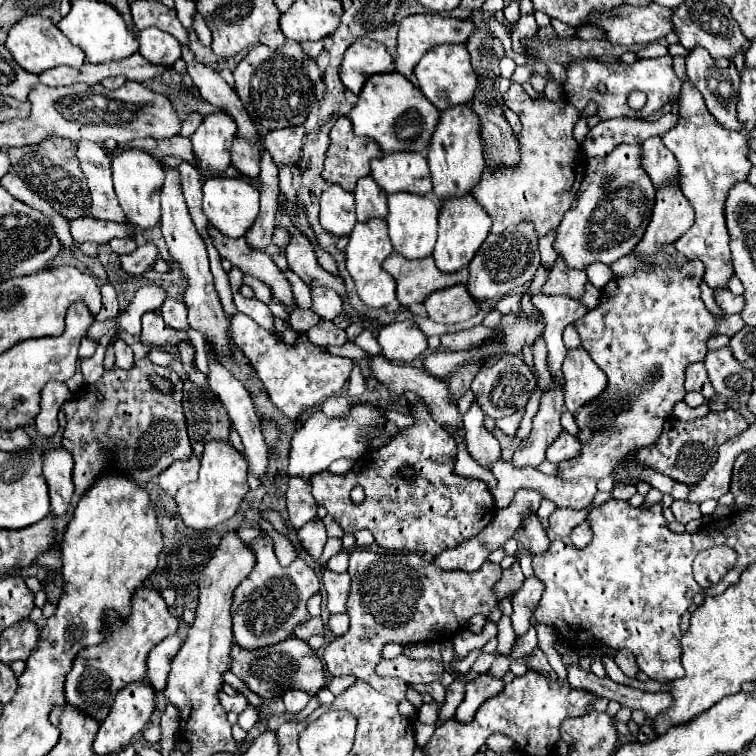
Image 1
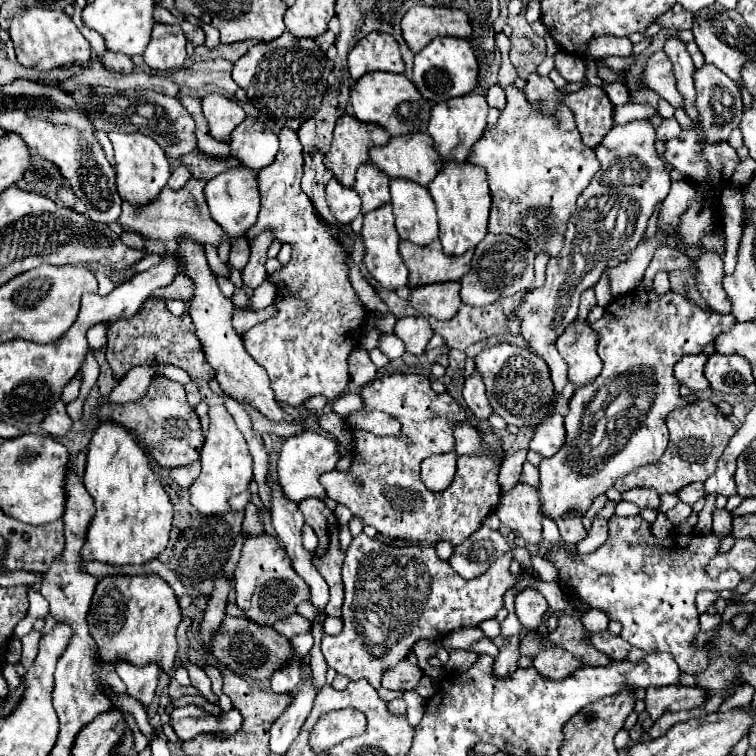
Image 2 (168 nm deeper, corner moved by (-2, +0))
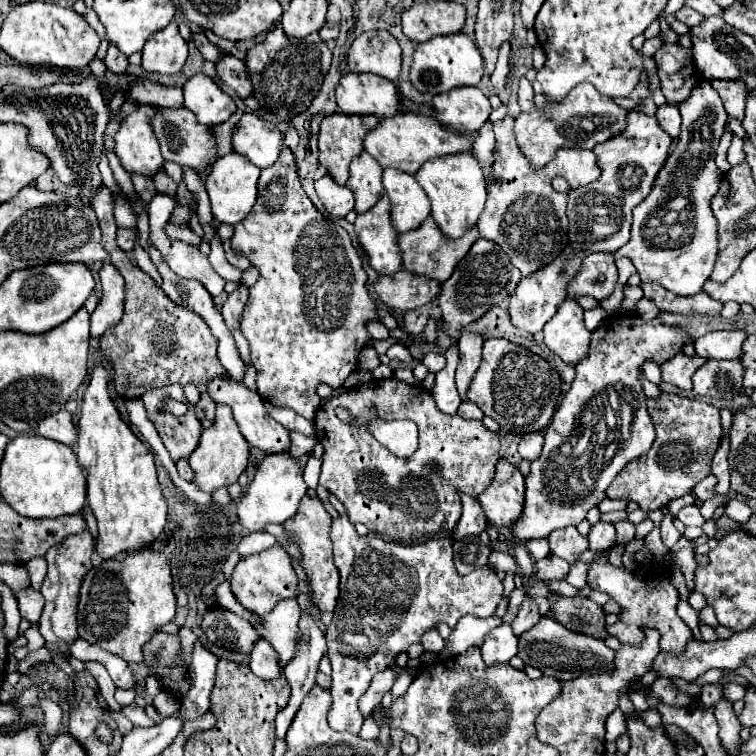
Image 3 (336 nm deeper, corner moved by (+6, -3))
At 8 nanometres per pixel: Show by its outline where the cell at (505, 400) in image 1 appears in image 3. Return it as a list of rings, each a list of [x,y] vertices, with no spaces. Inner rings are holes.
[[[486,339],[482,363],[472,379],[472,387],[468,389],[468,401],[476,403],[484,415],[498,421],[508,433],[524,435],[548,427],[562,393],[560,383],[556,369],[532,351],[506,339]]]

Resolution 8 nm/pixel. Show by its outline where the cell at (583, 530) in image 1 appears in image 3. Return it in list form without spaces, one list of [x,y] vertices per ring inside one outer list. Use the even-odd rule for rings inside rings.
[[[598,521],[592,525],[592,531],[588,533],[588,549],[598,551],[598,549],[608,549],[614,545],[614,525]]]

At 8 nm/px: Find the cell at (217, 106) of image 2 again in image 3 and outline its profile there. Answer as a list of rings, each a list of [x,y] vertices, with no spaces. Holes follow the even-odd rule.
[[[194,75],[184,85],[184,107],[190,109],[202,125],[220,125],[236,113],[236,103],[206,75]]]

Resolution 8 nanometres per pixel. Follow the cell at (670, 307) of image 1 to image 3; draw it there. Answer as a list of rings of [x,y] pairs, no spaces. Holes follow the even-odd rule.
[[[612,313],[604,319],[604,323],[592,331],[590,355],[584,363],[578,363],[576,377],[566,395],[560,397],[560,405],[554,413],[554,419],[544,435],[544,451],[532,461],[532,471],[526,477],[526,503],[520,521],[512,527],[512,533],[518,539],[538,539],[548,537],[554,529],[578,525],[584,521],[586,513],[606,499],[606,489],[612,485],[614,477],[634,459],[646,455],[656,439],[654,423],[650,419],[646,407],[646,395],[640,381],[640,371],[646,361],[654,361],[658,365],[666,363],[674,355],[682,353],[684,345],[694,341],[686,331],[664,325],[660,319],[644,321],[636,313]]]

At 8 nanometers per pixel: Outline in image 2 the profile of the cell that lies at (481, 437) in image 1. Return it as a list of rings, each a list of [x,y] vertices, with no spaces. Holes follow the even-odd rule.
[[[474,370],[472,376],[466,378],[462,396],[464,396],[464,402],[466,402],[468,410],[472,412],[472,416],[476,420],[486,420],[492,414],[492,406],[490,406],[488,396],[486,396],[484,382],[480,380],[480,374],[476,370]]]

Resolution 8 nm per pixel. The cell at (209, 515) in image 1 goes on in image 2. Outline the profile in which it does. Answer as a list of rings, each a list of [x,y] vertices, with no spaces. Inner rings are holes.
[[[226,406],[210,408],[210,430],[206,434],[200,462],[202,462],[202,472],[190,486],[190,502],[202,514],[228,512],[230,510],[228,498],[248,490],[248,484],[252,480],[252,456],[248,452],[248,444],[242,432],[236,428],[236,422],[226,410]]]

